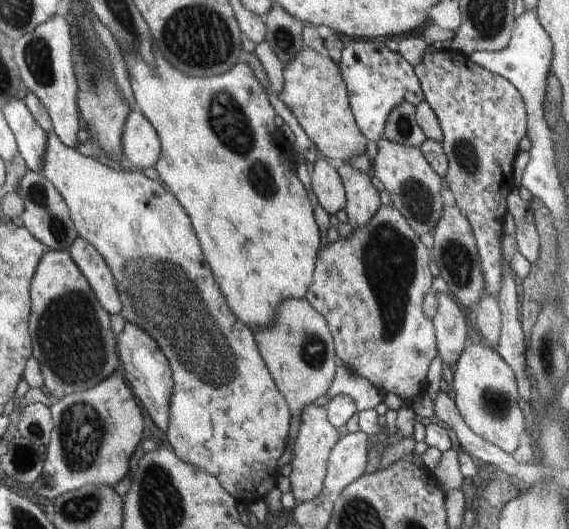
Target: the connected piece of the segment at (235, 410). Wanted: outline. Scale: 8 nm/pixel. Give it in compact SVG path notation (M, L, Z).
M54 132L49 133L46 139L43 160L40 164L41 174L53 184L67 203L70 217L79 233L79 237L84 238L89 244L92 244L107 261L118 288L119 298L121 299L121 316L125 321L131 321L147 332L155 340L169 361L174 387L166 434L169 444L173 446L173 452L179 457L179 460L203 469L211 476L214 476L219 481L219 484L231 496L234 496L237 503L249 505L260 499L265 500L267 493L277 486L277 480L280 475L275 467L277 466L277 460L281 458L281 455L287 448L285 443L289 434L289 426L291 426L290 408L285 397L279 392L273 377L268 371L267 365L264 363L253 330L235 316L235 313L229 308L219 286L217 286L211 267L201 250L197 233L193 228L189 215L171 192L163 189L163 186L156 180L149 179L143 171L132 169L127 172L107 167L107 165L102 164L99 160L93 157L86 157L76 149L69 148L66 144L63 144L63 141L59 140L59 137Z

